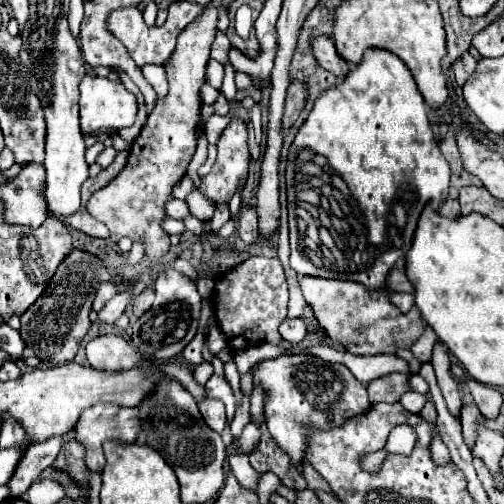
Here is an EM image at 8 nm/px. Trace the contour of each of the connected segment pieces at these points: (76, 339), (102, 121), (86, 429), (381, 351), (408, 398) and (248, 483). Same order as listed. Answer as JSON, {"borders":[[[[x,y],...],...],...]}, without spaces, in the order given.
{"borders":[[[[73,249],[73,253],[59,265],[45,293],[21,315],[19,333],[39,361],[61,365],[77,355],[79,343],[89,331],[89,313],[95,291],[103,281],[111,281],[111,275],[107,273],[105,263],[91,253]]],[[[85,75],[81,85],[81,129],[83,133],[93,133],[99,131],[103,127],[109,129],[123,129],[123,127],[131,127],[135,123],[135,115],[139,111],[139,103],[137,97],[125,89],[125,85],[121,81],[111,81],[105,77],[89,77]]],[[[97,403],[83,411],[77,423],[77,441],[83,441],[87,449],[87,467],[91,471],[101,471],[105,467],[103,441],[121,439],[123,443],[133,443],[141,431],[139,409],[121,407],[115,403]]],[[[305,275],[299,277],[299,287],[325,335],[353,355],[395,355],[397,349],[409,349],[427,325],[417,307],[411,307],[409,313],[401,313],[393,307],[385,291],[369,291],[353,281]]],[[[415,391],[405,393],[405,397],[401,397],[401,405],[403,405],[409,413],[415,413],[415,415],[421,413],[421,409],[425,407],[425,403],[427,403],[427,397],[421,395],[421,393],[415,393]]],[[[231,457],[231,459],[229,459],[229,467],[231,467],[237,483],[239,483],[243,489],[257,493],[257,483],[259,483],[261,473],[257,473],[257,471],[249,465],[249,457]]]]}

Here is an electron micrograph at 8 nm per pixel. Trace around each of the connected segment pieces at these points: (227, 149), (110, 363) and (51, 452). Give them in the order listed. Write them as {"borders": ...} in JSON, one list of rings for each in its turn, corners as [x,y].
{"borders":[[[[233,117],[217,141],[217,161],[211,173],[203,177],[201,193],[215,203],[227,203],[235,195],[239,181],[247,177],[249,157],[247,125],[243,119]]],[[[99,335],[87,343],[87,361],[93,369],[125,371],[145,361],[121,335]]],[[[69,431],[67,435],[61,435],[61,437],[49,437],[49,439],[41,441],[41,443],[31,445],[27,449],[25,457],[21,459],[15,475],[7,483],[11,495],[15,495],[15,497],[23,495],[29,489],[29,485],[39,477],[39,473],[43,469],[47,469],[55,461],[55,457],[61,451],[61,447],[67,445],[69,441],[75,441],[75,433],[73,431]]]]}

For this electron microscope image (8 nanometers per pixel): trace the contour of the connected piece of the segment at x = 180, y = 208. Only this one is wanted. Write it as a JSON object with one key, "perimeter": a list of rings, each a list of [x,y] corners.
{"perimeter":[[[181,199],[169,201],[169,203],[165,205],[165,211],[167,211],[169,217],[175,217],[175,219],[183,219],[185,215],[189,215],[189,207],[187,207],[187,203],[181,201]]]}

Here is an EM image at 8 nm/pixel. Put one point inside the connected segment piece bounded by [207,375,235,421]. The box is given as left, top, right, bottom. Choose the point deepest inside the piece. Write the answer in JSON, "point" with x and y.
{"point":[218,387]}

